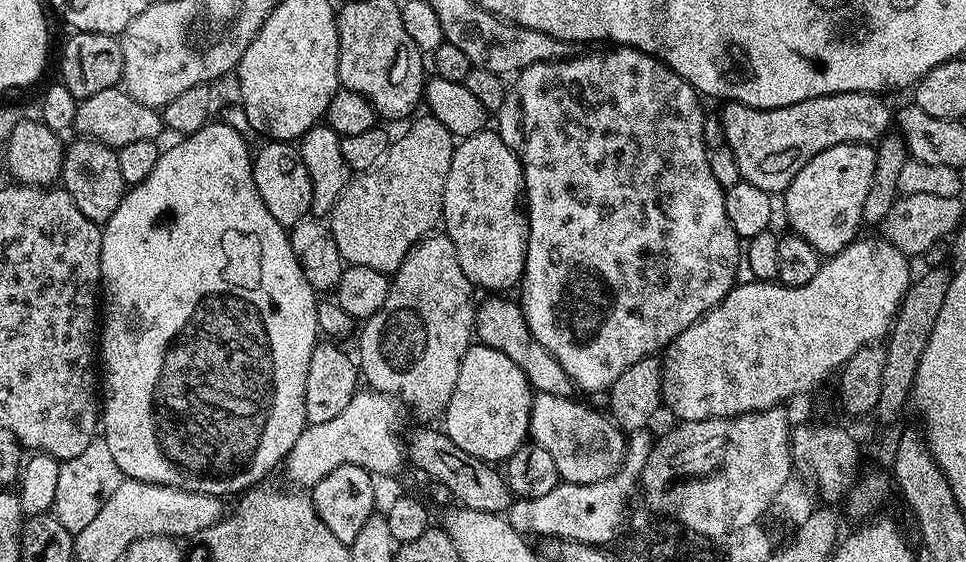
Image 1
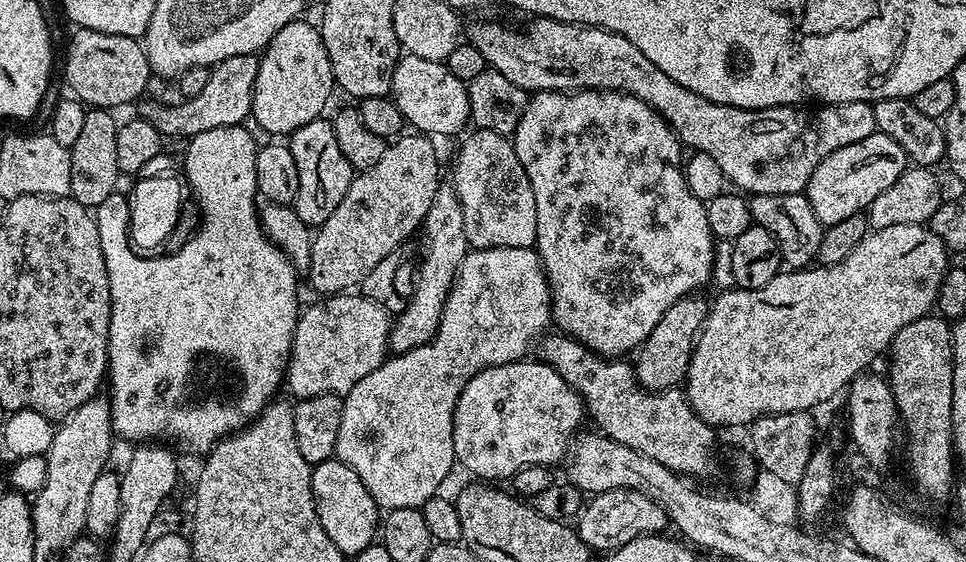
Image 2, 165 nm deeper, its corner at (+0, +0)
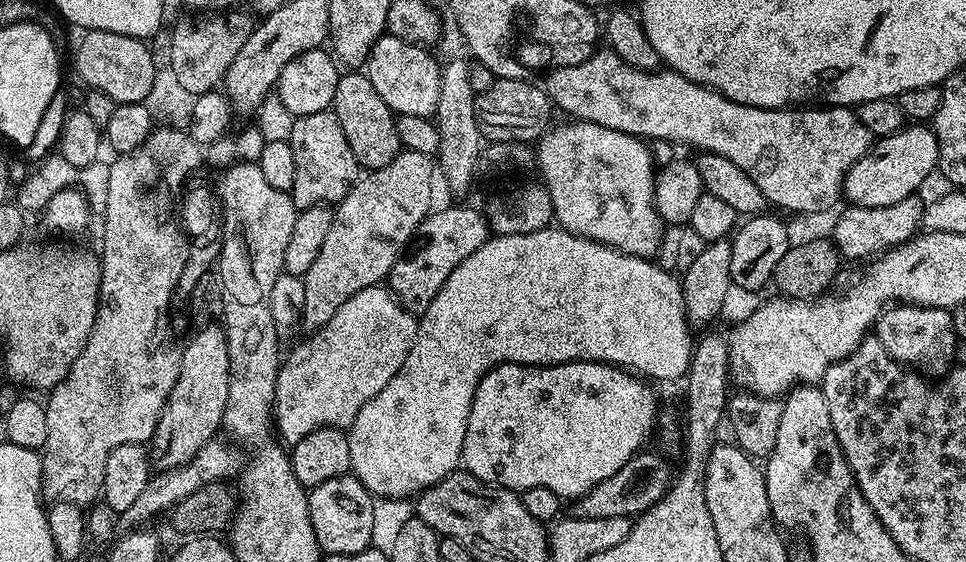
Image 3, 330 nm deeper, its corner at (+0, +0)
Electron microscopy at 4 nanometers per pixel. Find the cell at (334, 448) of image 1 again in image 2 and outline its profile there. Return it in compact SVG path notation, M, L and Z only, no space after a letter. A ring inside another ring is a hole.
M535 247L531 248L472 248L466 254L459 271L456 272L456 280L452 283L452 289L448 295L446 306L442 310L442 318L435 336L427 344L420 344L417 348L410 348L406 352L392 354L378 366L378 370L370 370L362 382L354 382L354 386L343 397L344 409L342 410L342 426L338 426L338 442L336 443L335 459L340 460L370 490L370 498L374 498L377 508L391 510L393 508L419 508L423 509L425 502L431 496L437 495L444 484L444 479L451 474L456 464L454 454L454 412L456 403L470 378L490 366L502 366L515 360L525 359L529 355L528 347L535 345L549 331L552 319L552 290L548 287L548 276L544 273L544 264L540 260L540 254Z

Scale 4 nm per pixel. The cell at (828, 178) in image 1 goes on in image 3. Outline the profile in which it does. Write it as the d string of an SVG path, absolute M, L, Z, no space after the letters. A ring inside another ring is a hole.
M905 126L894 134L879 137L866 155L850 166L844 176L843 199L857 208L894 206L902 198L917 195L928 175L937 171L939 162L938 142L931 127Z

